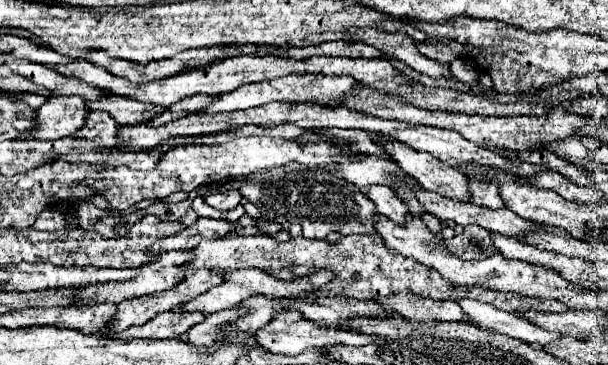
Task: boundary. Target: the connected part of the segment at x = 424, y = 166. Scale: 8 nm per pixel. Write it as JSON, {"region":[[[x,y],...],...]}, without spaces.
{"region":[[[389,138],[389,142],[385,142],[385,146],[381,148],[401,166],[401,170],[413,176],[425,190],[437,192],[451,200],[469,202],[469,180],[457,168],[433,158],[431,154],[413,150],[411,146],[405,146],[395,138]]]}

